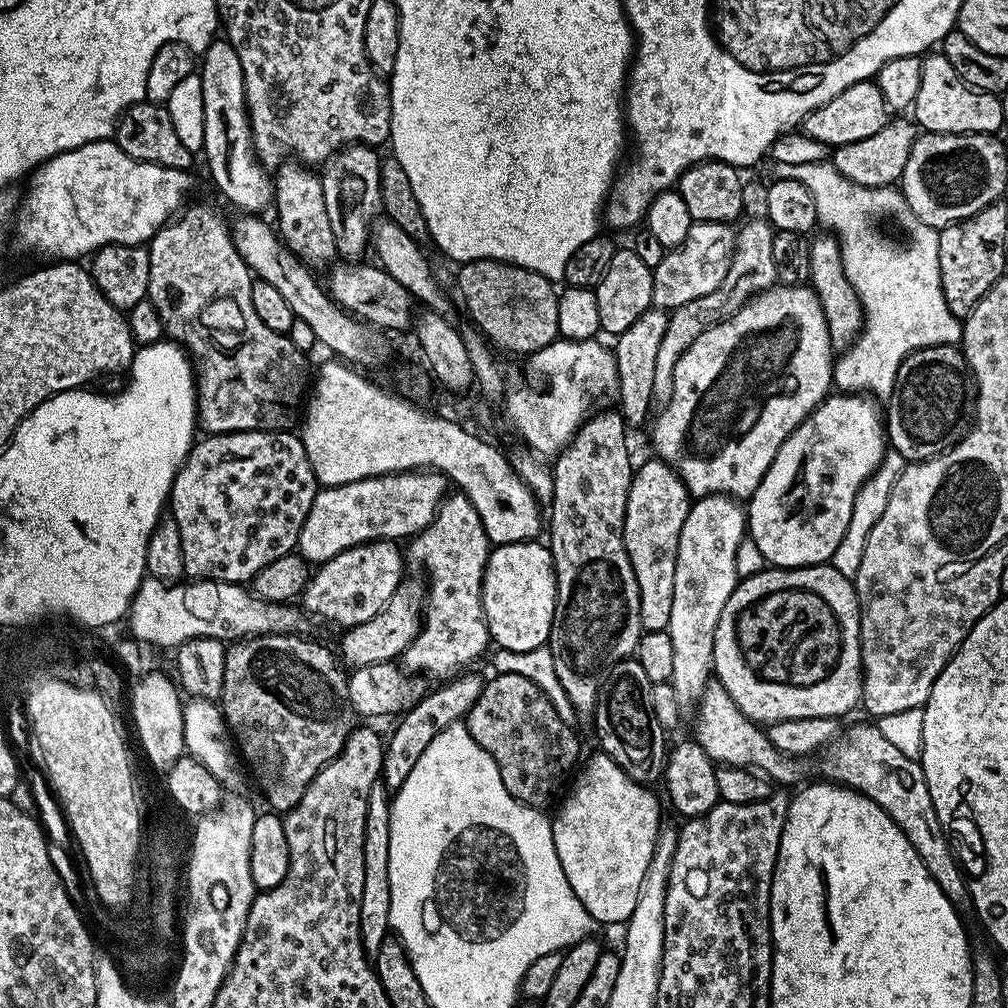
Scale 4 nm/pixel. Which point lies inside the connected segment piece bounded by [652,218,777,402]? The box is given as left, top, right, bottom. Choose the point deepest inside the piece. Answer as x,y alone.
752,269

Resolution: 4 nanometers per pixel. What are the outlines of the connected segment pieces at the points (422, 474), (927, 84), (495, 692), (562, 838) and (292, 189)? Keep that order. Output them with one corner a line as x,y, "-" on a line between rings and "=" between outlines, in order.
431,470
371,476
349,484
321,487
300,531
299,555
319,566
359,544
375,540
400,542
400,539
411,538
436,517
441,500
449,492
448,477
=
928,54
923,57
922,82
918,86
918,98
914,105
914,120
924,132
963,132
999,133
999,128
1006,124
1002,114
1002,102
995,92
980,92
971,88
958,73
954,66
946,62
942,54
=
516,673
496,674
492,678
468,711
468,732
494,758
498,774
502,774
502,782
515,800
532,808
547,809
547,804
561,795
581,759
575,727
558,716
546,694
529,678
=
599,750
593,752
588,761
585,759
579,765
571,781
572,789
570,784
567,789
568,797
567,792
563,797
565,800
560,808
560,816
551,817
554,850
558,850
558,862
562,862
562,870
566,874
566,882
570,882
570,890
574,890
578,902
586,906
593,921
597,925
623,925
630,914
634,914
638,886
642,878
646,878
646,866
650,866
656,839
662,831
660,804
651,787
634,783
606,753
=
281,163
277,170
276,176
274,172
274,209
276,208
275,227
278,229
278,235
283,244
290,251
308,266
314,264
324,264
327,260
335,261
338,253
336,243
334,242
334,229
330,227
330,217
326,214
326,198
322,198
322,182
320,176
317,175
311,167
305,166
303,163
296,164

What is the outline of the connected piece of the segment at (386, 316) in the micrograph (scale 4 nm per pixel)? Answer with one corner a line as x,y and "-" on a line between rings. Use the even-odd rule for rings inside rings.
372,262
340,263
337,263
337,268
329,274
326,291
345,312
355,316
357,320
363,320
365,324
371,324
377,330
387,330
389,333
404,332
407,328
409,331
413,327
412,296
399,282
394,282
390,274
386,274
383,268

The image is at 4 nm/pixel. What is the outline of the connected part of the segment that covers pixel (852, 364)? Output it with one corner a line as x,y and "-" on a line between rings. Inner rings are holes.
773,163
772,176
778,180
797,180
810,190
810,198
814,198
818,224
821,229
831,230
840,241
840,257
846,278
856,291
860,300
860,308
864,312
864,322
859,336
839,353
832,366
832,383
844,394
867,394
877,401
887,401
894,390
894,382
898,374
898,366
914,350
939,344
959,345
962,340
962,324
946,304
943,297
942,282
939,278
939,236
937,229
926,226
910,210
903,191
899,187
871,188
858,186
846,177
839,176
831,163
803,164
802,166
786,166
-
889,216
897,220
908,231
908,241
899,248
891,244
886,237
880,236
875,226
879,220

